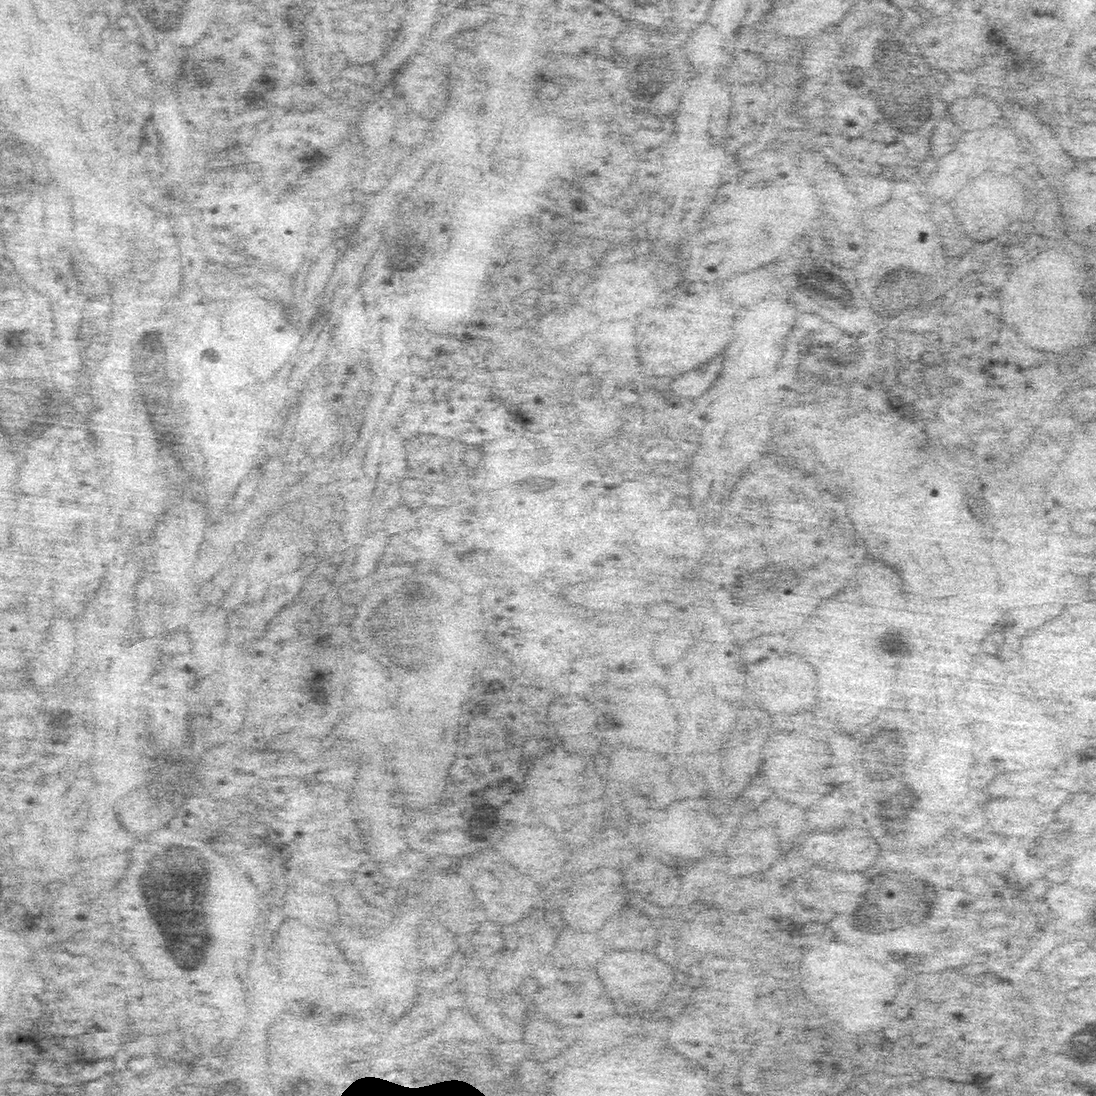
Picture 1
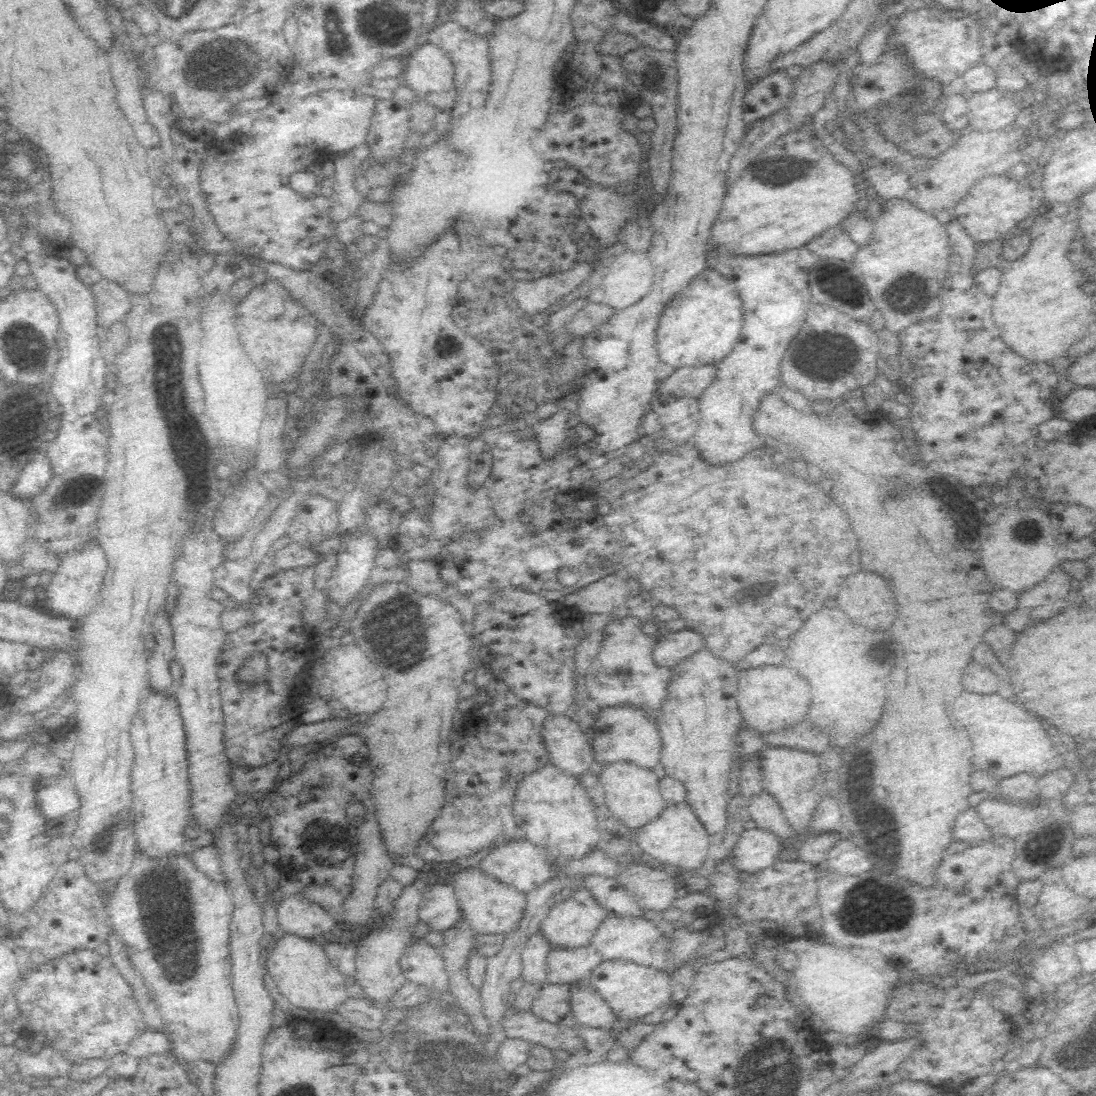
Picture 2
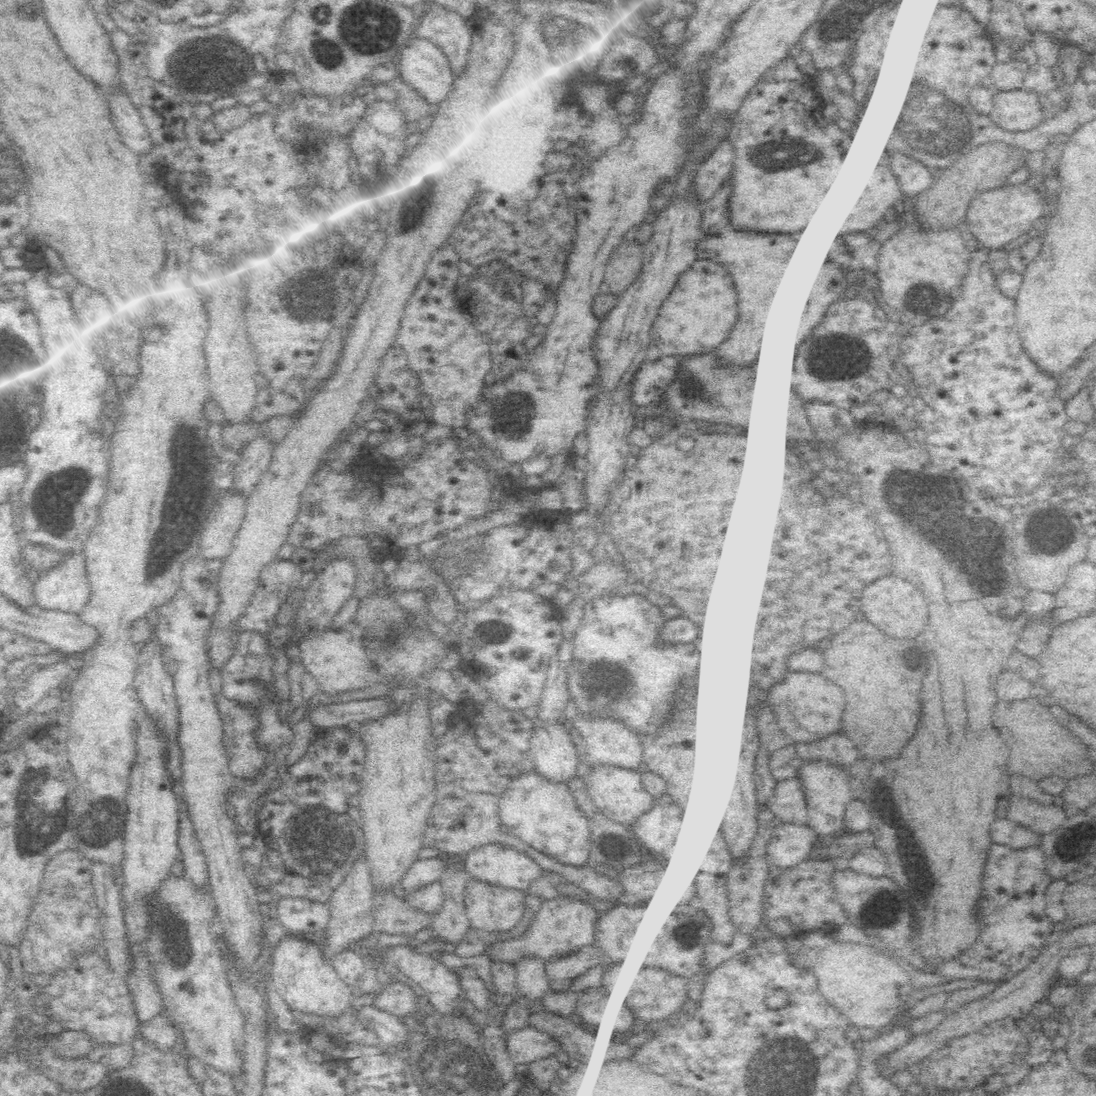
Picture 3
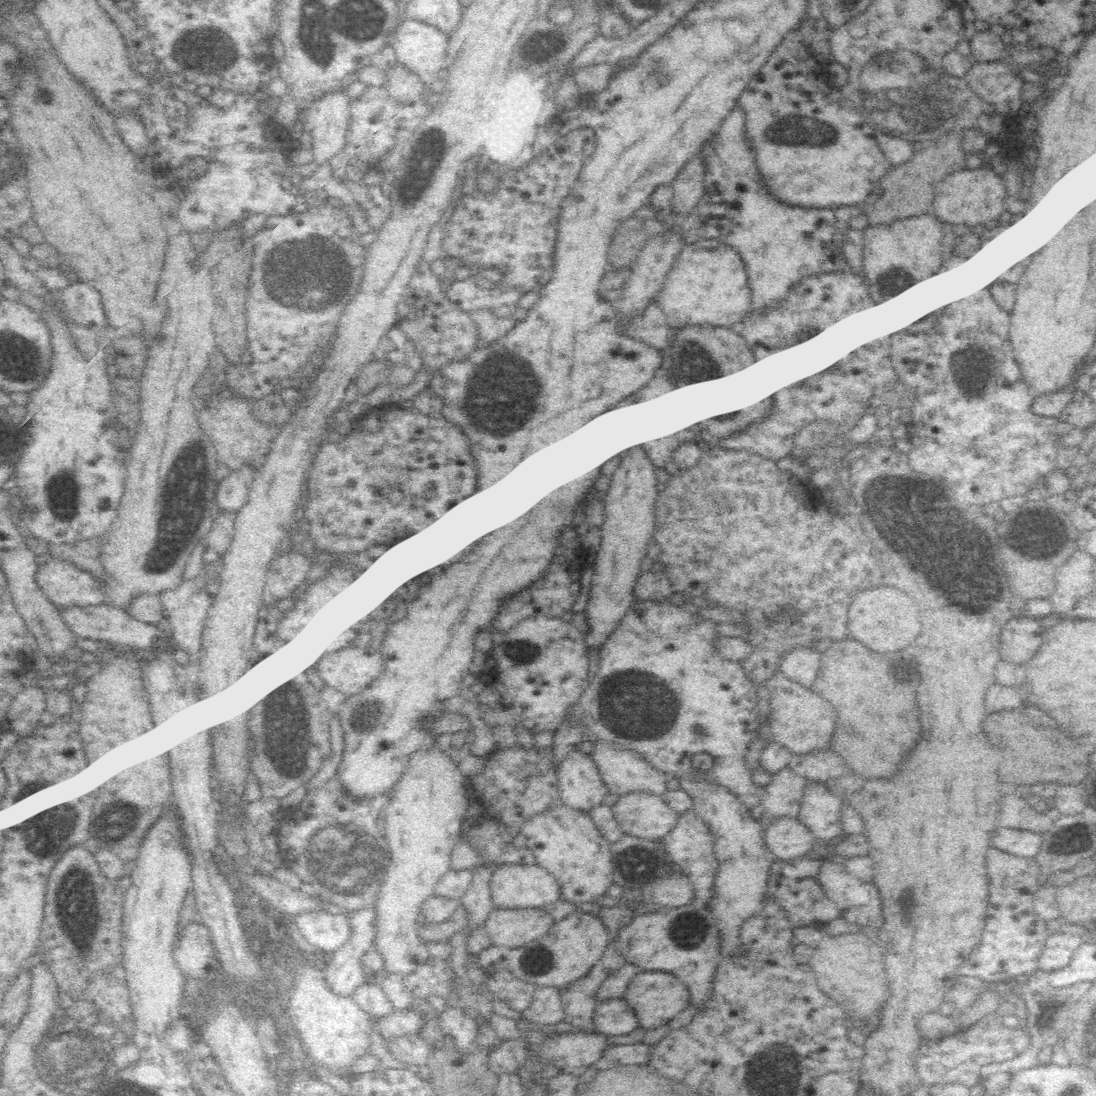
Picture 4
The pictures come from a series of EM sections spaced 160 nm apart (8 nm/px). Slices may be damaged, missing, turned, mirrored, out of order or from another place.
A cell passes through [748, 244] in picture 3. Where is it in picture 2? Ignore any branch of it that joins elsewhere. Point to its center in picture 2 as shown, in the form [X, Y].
[773, 289]

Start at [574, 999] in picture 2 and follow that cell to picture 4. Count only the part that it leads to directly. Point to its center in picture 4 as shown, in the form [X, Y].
[613, 1017]

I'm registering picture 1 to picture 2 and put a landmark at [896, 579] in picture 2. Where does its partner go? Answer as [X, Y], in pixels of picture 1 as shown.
[906, 574]

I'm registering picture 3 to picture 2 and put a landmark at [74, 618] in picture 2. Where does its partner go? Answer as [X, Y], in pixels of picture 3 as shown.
[64, 610]

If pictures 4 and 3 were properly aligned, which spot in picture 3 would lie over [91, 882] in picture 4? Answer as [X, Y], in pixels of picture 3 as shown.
[78, 878]

